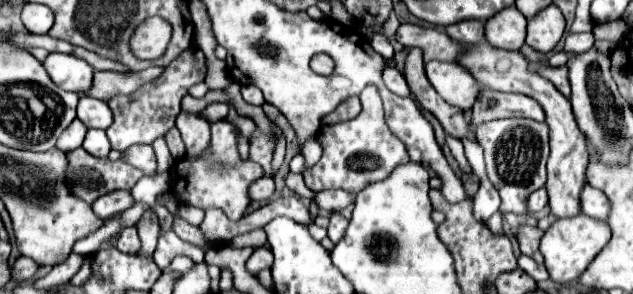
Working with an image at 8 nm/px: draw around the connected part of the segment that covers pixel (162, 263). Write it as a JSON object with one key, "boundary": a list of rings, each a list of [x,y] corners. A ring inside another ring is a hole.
{"boundary":[[[170,230],[168,234],[164,234],[160,240],[158,240],[158,248],[154,252],[154,262],[160,266],[160,268],[168,268],[172,258],[178,256],[178,254],[184,254],[188,258],[192,258],[194,262],[204,262],[204,252],[202,248],[196,248],[194,244],[190,242],[184,242],[180,240],[174,230]]]}

